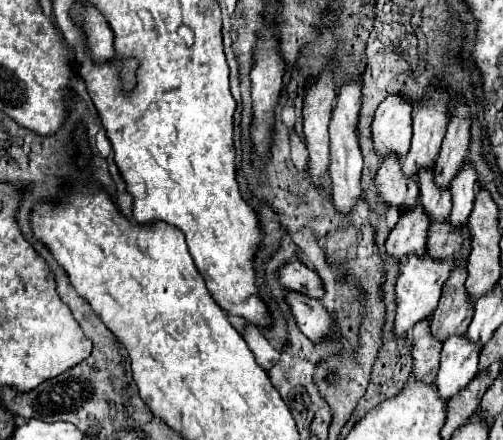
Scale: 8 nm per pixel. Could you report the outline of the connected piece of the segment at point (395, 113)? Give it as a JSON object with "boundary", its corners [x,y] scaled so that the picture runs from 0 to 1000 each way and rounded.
{"boundary":[[[801,214],[769,218],[742,273],[742,323],[757,355],[789,350],[801,359],[817,323],[817,232]]]}

